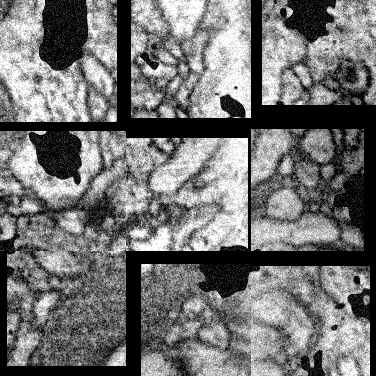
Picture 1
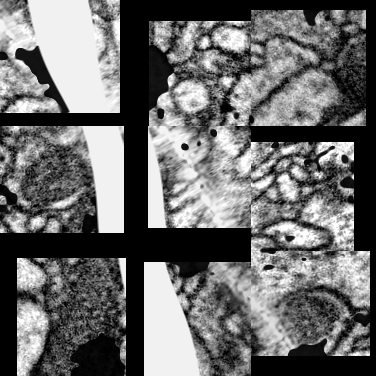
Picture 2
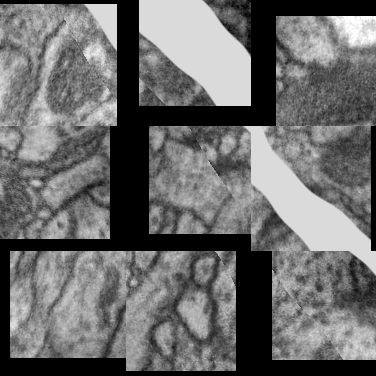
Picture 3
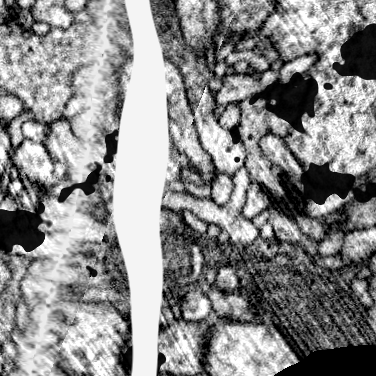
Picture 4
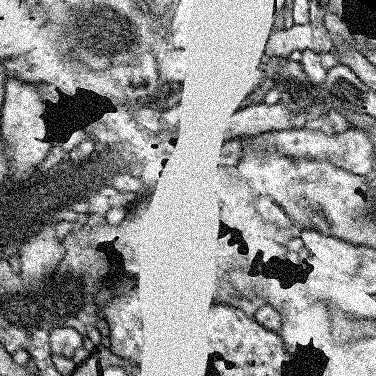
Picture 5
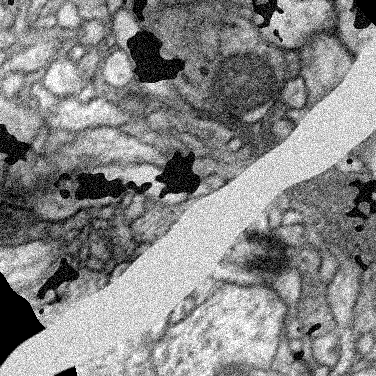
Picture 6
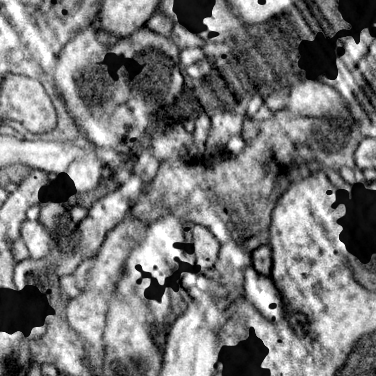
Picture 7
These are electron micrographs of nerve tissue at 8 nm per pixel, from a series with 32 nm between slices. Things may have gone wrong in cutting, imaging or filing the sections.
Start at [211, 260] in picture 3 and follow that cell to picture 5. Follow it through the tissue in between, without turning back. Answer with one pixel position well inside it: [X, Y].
[271, 320]

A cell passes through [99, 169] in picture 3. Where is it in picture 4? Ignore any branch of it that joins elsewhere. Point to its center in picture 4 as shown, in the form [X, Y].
[62, 145]

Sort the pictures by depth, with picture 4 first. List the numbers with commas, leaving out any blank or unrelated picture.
4, 6, 1, 2, 7, 5, 3

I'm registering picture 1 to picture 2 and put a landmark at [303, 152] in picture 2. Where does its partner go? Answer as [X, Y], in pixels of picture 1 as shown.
[189, 52]

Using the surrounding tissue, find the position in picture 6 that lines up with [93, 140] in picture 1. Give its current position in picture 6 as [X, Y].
[209, 305]

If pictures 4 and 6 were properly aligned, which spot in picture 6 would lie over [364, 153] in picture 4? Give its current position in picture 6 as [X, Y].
[261, 340]

